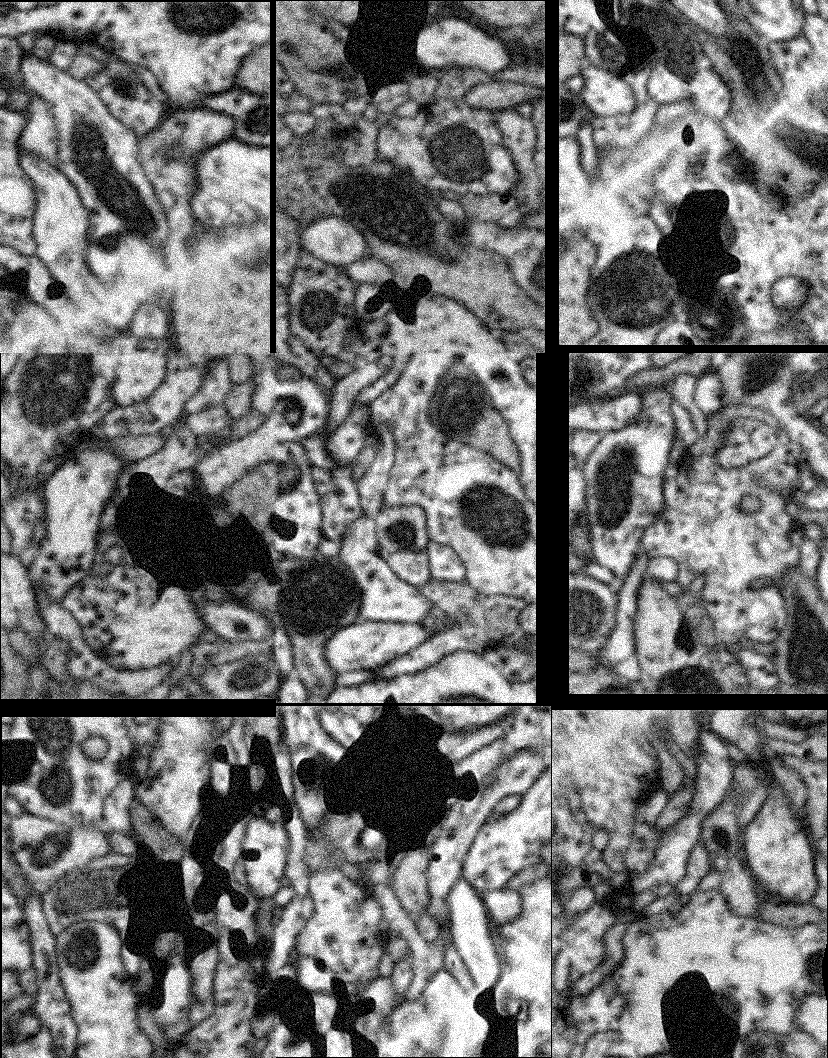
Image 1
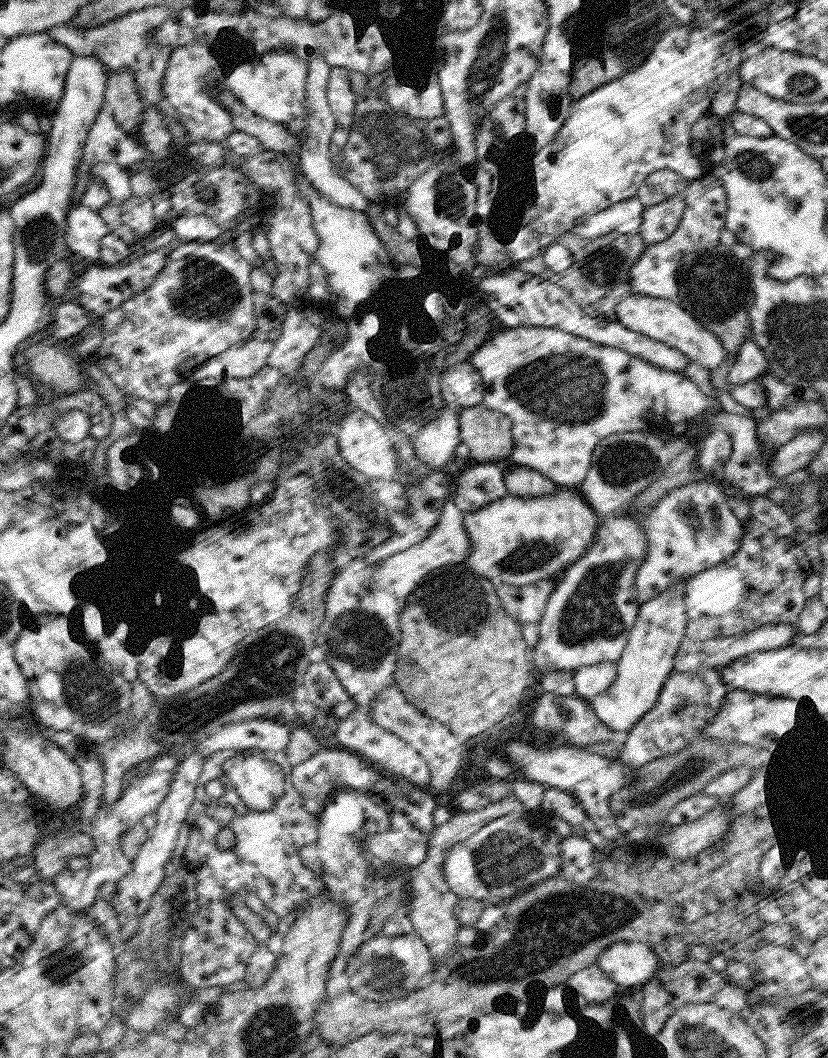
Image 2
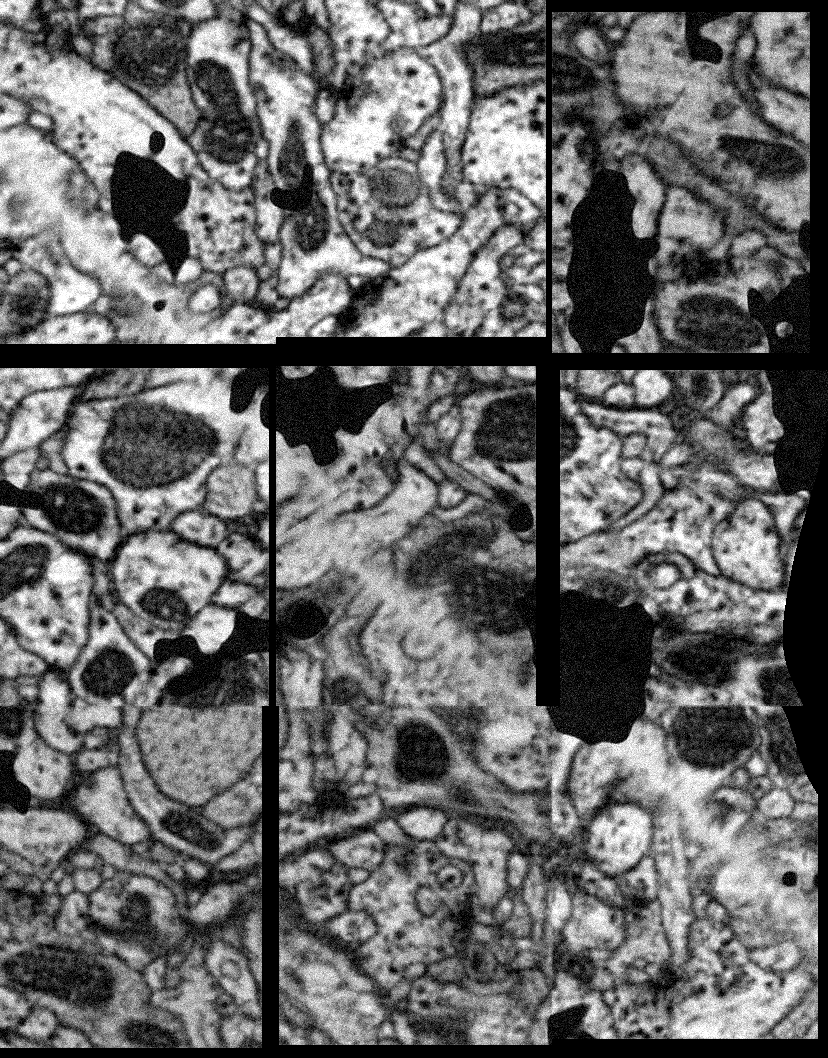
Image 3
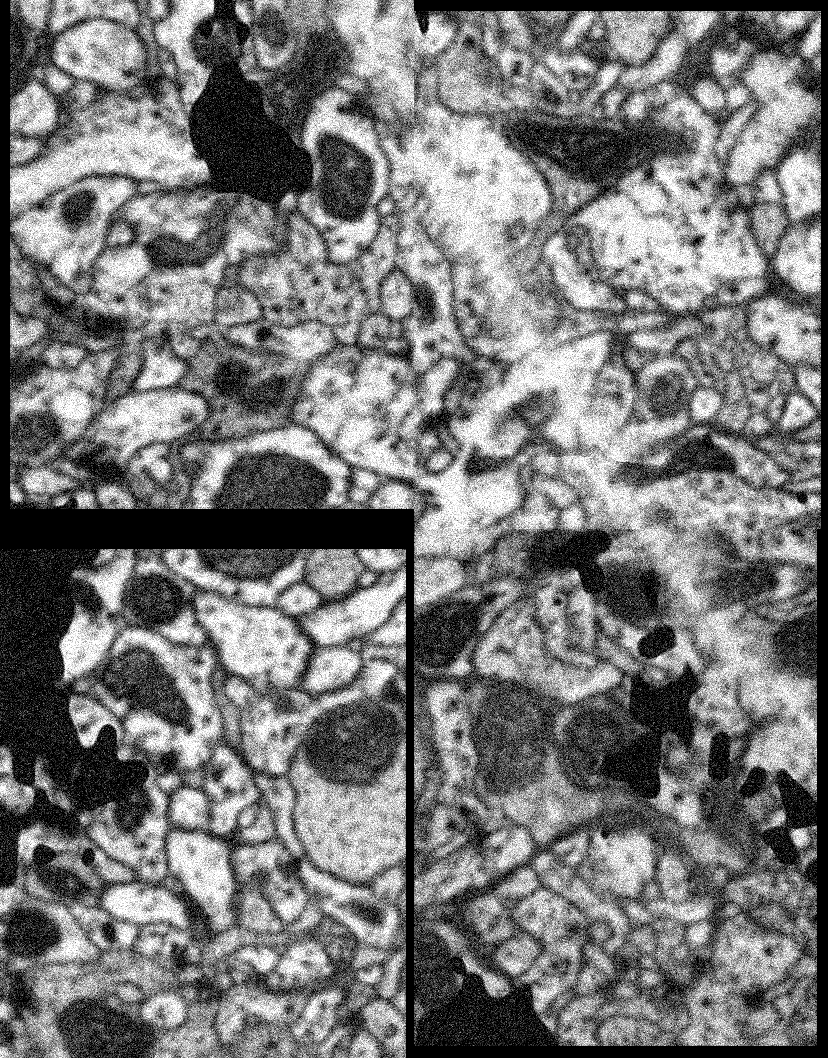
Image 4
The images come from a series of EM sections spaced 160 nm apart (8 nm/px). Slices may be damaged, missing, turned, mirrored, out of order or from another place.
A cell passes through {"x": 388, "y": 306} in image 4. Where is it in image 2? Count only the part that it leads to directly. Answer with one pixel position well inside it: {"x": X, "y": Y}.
{"x": 504, "y": 127}

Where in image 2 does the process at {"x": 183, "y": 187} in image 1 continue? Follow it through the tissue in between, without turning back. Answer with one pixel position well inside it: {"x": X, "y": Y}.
{"x": 525, "y": 482}

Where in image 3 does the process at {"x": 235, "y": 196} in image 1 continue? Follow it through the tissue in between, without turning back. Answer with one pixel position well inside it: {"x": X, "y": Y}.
{"x": 169, "y": 583}

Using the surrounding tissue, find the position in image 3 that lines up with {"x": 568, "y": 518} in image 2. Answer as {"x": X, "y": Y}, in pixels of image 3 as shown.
{"x": 146, "y": 573}

